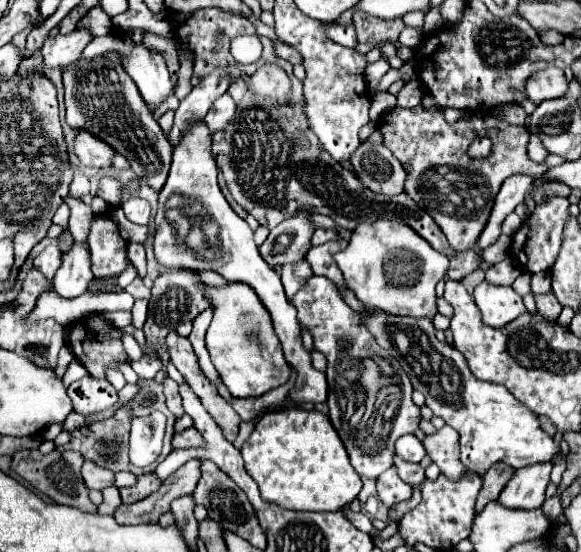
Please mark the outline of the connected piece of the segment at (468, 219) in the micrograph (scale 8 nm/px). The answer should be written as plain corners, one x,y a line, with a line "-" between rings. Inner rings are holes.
421,105
413,109
395,107
383,117
379,131
383,133
385,147
391,149
407,171
405,193
435,219
455,251
475,247
491,215
493,199
507,177
517,173
537,177
541,171
565,163
559,155
549,155
543,165
533,163
527,157
529,131
487,115
475,115
469,123
447,123
439,109
423,109
-
473,135
489,135
493,139
493,155
487,159
471,159
467,147

